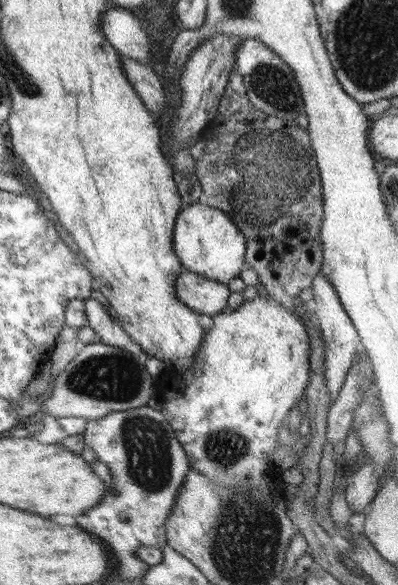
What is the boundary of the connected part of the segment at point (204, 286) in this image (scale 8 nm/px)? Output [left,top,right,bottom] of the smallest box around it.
[176,269,231,318]

